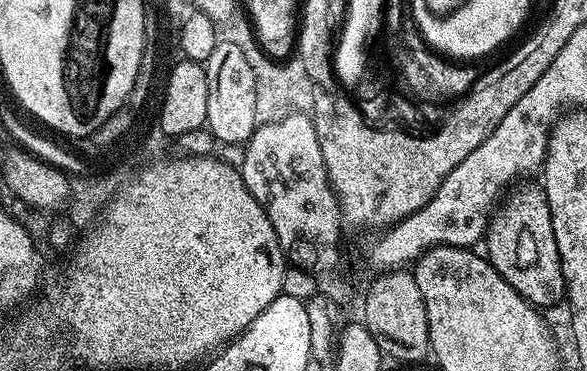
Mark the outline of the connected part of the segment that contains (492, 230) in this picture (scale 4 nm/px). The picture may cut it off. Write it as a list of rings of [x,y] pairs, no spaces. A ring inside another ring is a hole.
[[[541,187],[517,188],[509,193],[510,201],[508,196],[491,219],[484,237],[484,252],[492,267],[503,276],[504,282],[508,282],[530,305],[547,310],[553,304],[561,305],[566,298],[560,254],[557,253],[552,230],[552,214]]]

